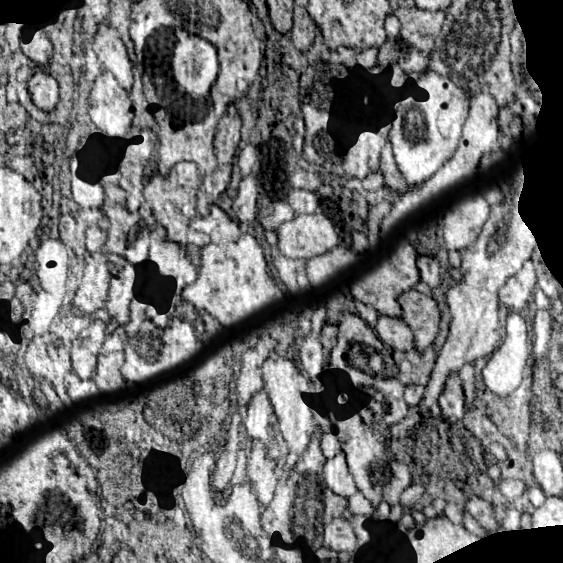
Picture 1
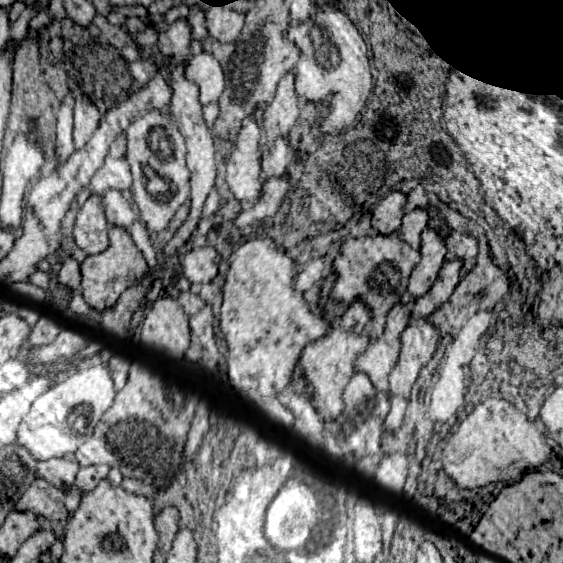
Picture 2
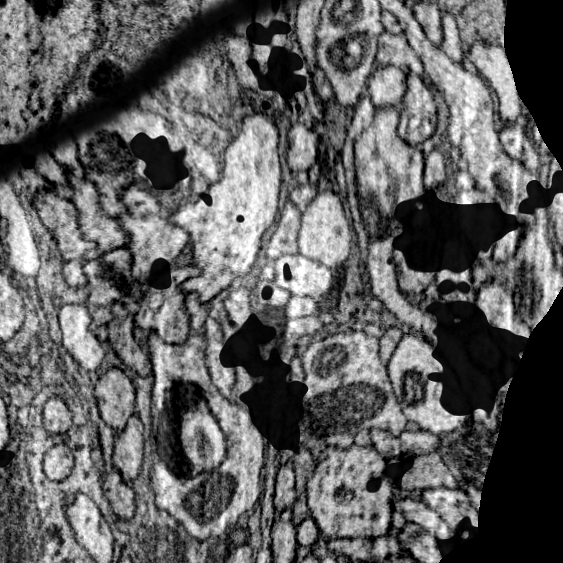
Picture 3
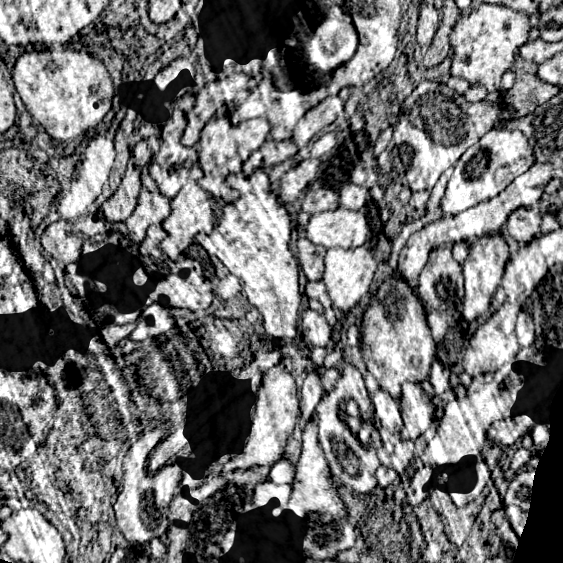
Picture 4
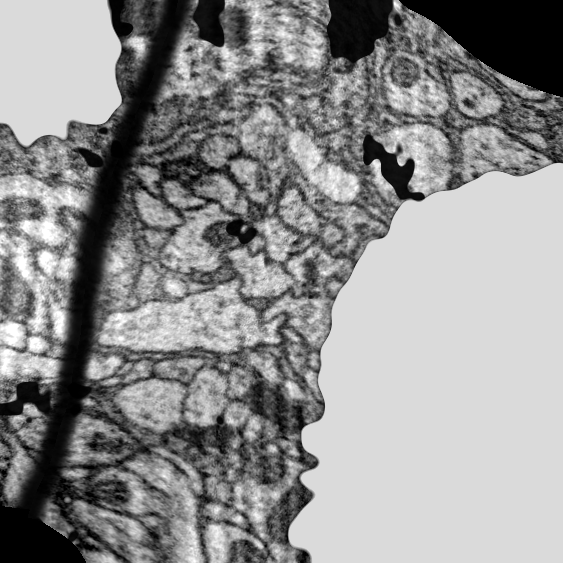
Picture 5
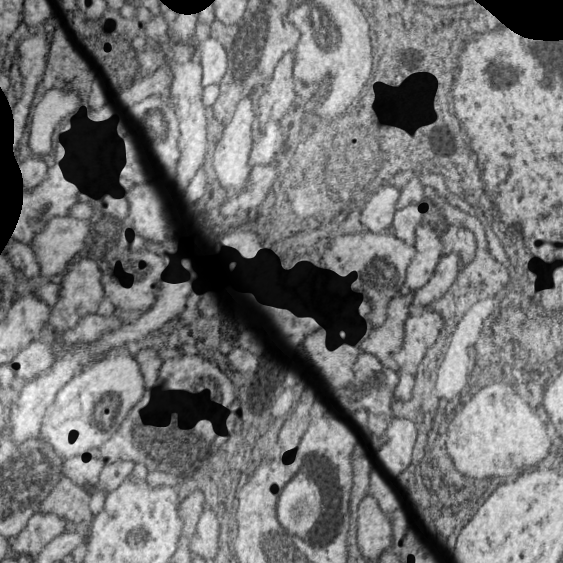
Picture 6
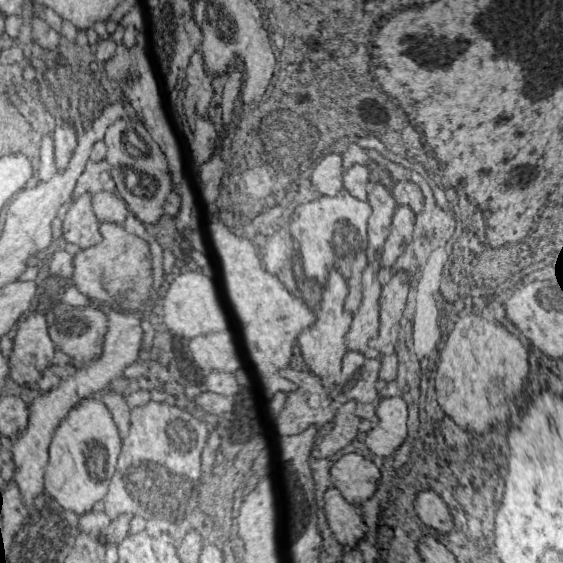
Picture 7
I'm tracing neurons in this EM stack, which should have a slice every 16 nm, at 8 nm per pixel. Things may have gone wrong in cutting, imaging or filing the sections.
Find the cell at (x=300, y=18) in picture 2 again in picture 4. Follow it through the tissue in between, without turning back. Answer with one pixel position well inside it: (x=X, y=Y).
(x=158, y=547)

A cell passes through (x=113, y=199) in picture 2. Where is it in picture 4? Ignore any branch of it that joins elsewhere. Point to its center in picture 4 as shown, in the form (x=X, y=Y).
(x=387, y=409)

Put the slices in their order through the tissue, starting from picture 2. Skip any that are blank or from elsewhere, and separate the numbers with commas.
2, 6, 3, 7, 1, 5, 4

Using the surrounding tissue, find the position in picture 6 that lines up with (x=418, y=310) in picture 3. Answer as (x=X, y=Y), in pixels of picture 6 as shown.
(x=121, y=327)

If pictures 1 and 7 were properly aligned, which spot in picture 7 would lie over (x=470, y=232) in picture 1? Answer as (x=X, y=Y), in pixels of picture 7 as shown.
(x=8, y=292)

